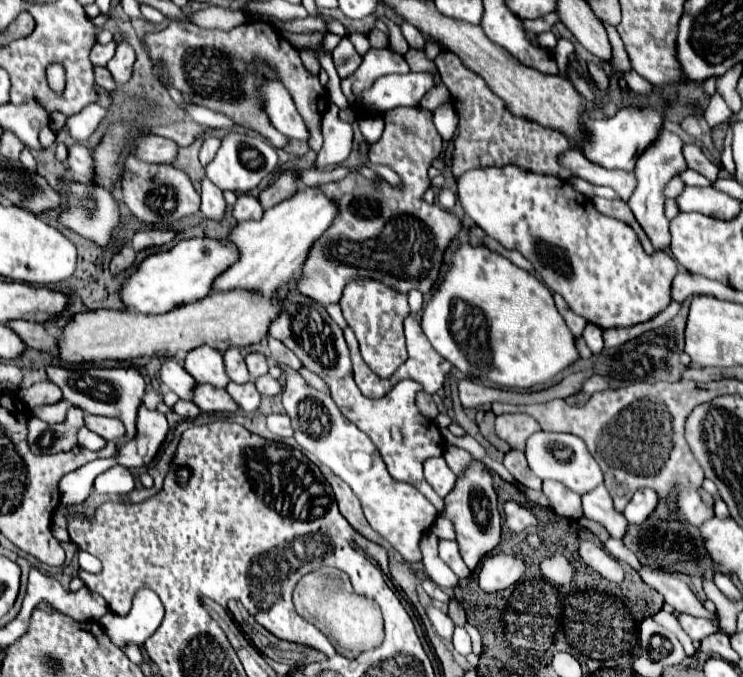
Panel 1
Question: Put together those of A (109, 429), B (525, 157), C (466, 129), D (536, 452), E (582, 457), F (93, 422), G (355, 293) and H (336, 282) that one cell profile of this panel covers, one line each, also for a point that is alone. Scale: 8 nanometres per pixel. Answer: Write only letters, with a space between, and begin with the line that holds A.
A F
B C
D E
G
H

